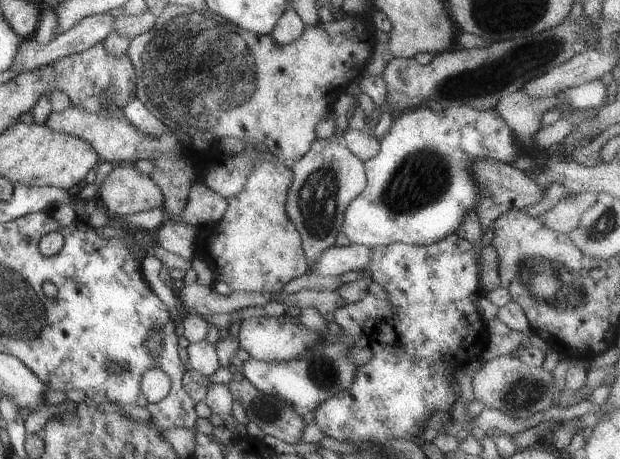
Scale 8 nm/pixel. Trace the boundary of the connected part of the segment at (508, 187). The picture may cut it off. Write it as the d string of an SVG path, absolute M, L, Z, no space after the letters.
M476 161L472 163L474 179L478 182L478 198L473 211L478 217L478 222L482 227L482 234L490 228L493 220L509 210L522 210L528 205L540 202L544 196L544 188L541 187L533 178L526 175L522 165L509 165L494 161Z

